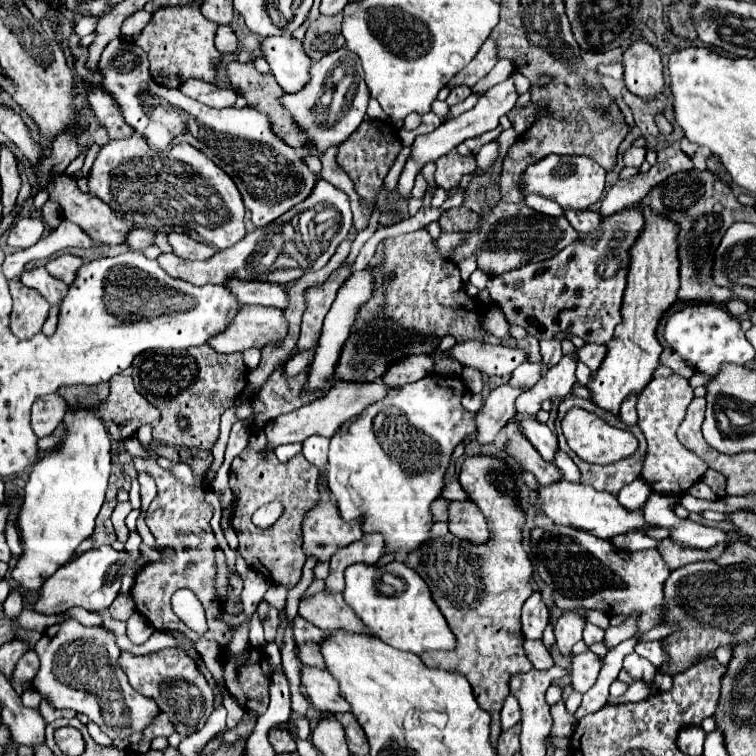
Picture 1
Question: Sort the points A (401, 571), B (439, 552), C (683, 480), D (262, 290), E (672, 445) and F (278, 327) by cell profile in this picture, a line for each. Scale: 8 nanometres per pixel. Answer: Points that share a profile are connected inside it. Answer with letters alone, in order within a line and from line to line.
A
B
C E
D
F

